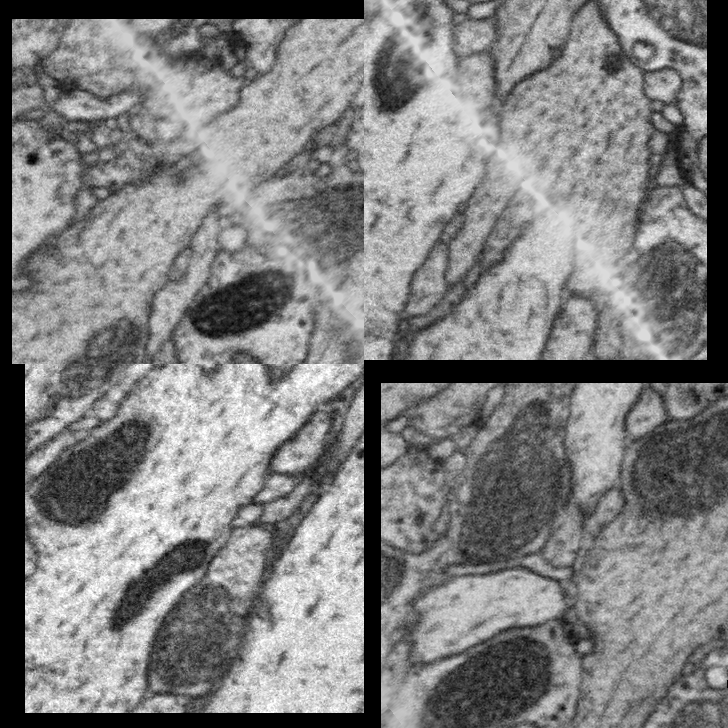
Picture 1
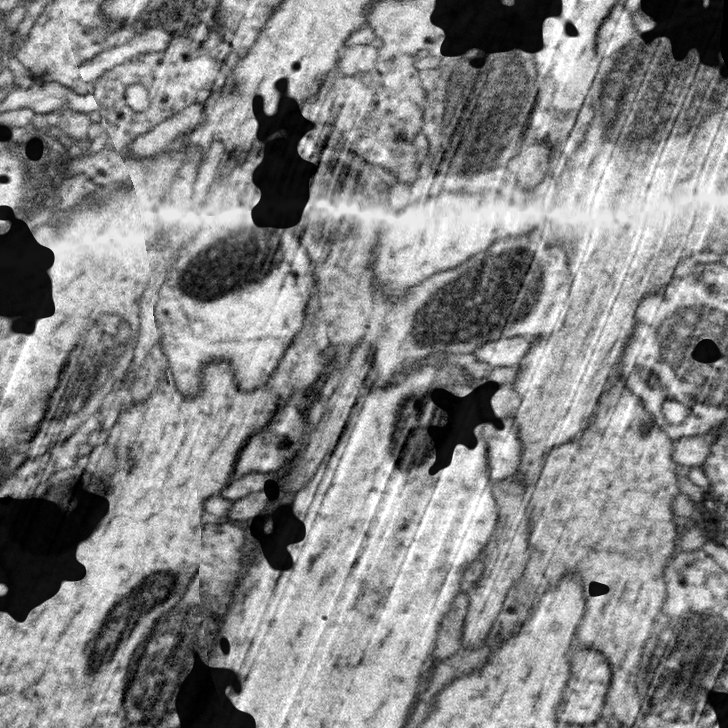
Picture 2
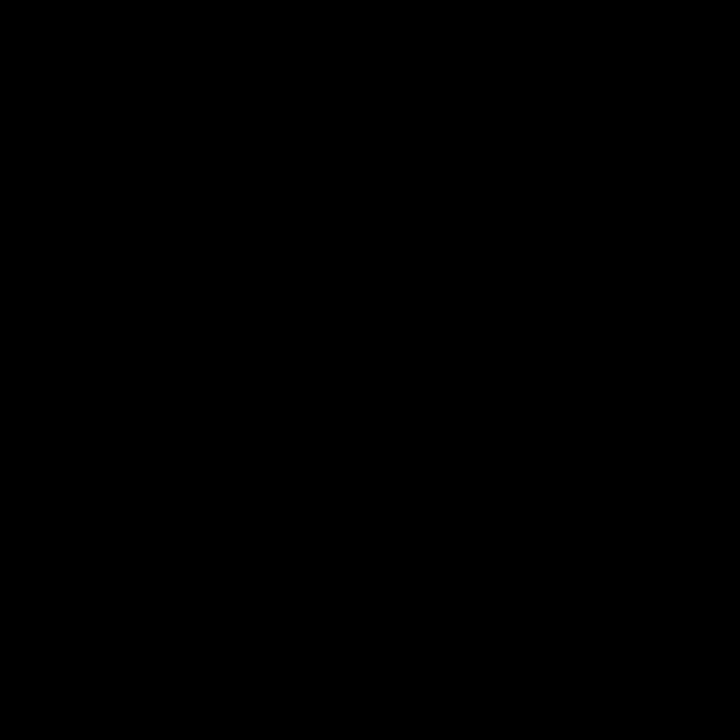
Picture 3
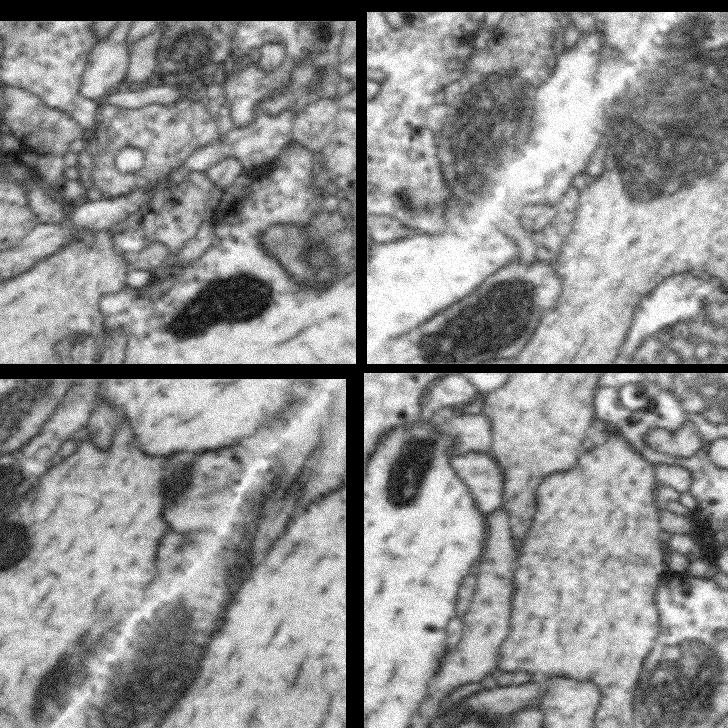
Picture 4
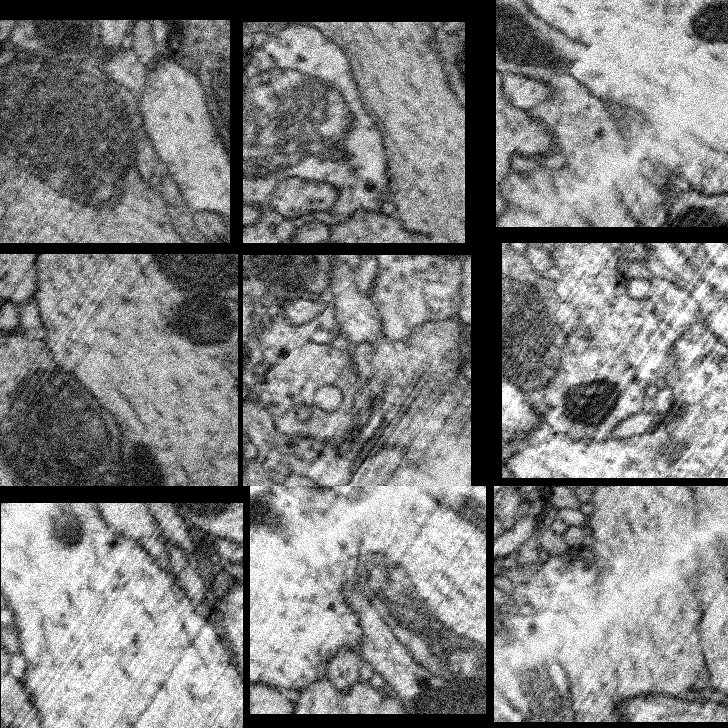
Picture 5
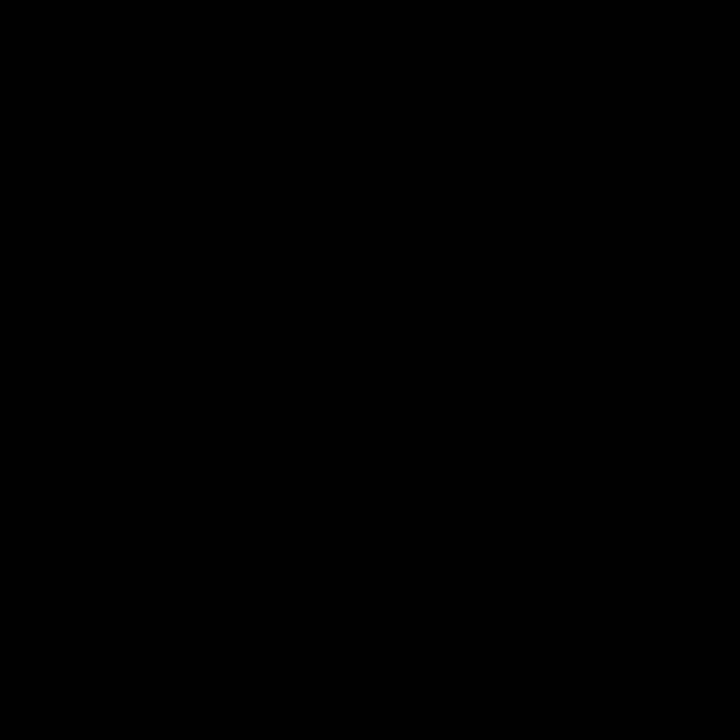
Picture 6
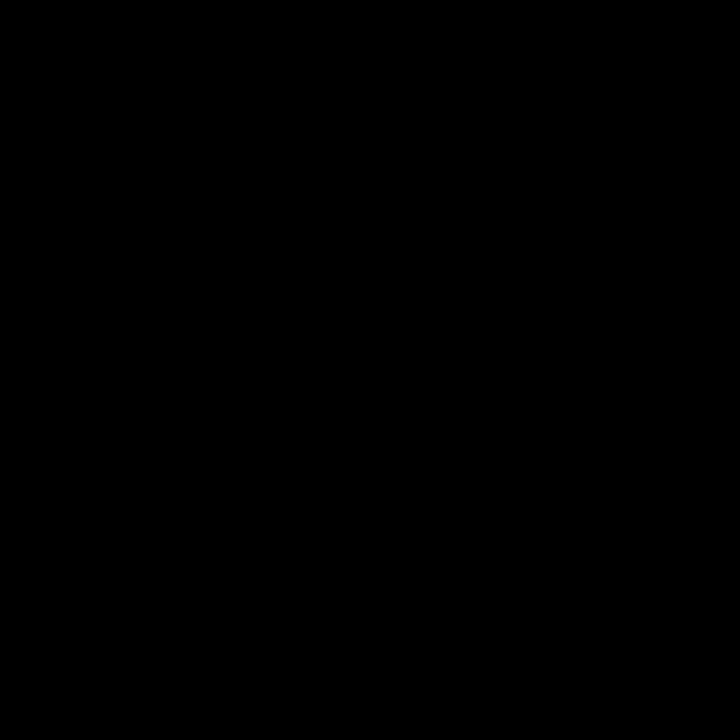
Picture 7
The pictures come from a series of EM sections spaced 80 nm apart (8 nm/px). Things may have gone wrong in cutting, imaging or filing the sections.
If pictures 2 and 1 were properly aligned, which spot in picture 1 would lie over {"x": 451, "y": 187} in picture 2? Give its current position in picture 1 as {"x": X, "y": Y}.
{"x": 474, "y": 574}

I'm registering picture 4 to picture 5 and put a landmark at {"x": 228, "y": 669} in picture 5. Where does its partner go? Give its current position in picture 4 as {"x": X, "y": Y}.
{"x": 223, "y": 640}

